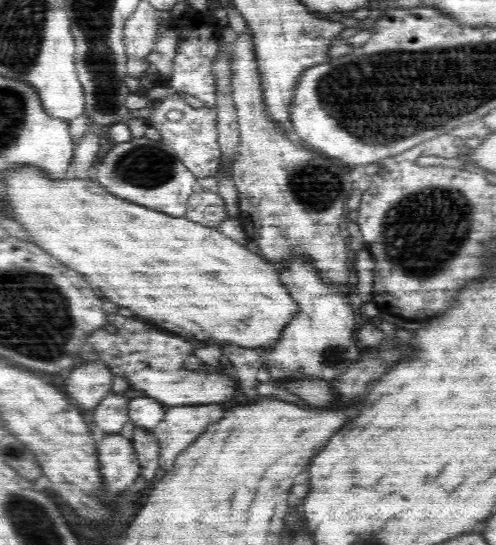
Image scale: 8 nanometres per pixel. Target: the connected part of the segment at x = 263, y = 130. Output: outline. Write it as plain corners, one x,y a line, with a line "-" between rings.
246,29
240,34
238,34
237,39
231,45
231,69
233,72
231,78
231,87
233,92
233,103
236,104
235,112
238,115
238,119
236,120
236,124
239,126
239,150
235,152
235,160
231,163
231,176
236,184
236,189
238,189
239,193
239,209
240,214
238,216
239,221
241,222
241,227
244,228
244,233
248,240
254,241
259,250
261,250
261,254
264,258
270,261
272,264
278,264
286,261
293,261
294,258
303,258
303,261
311,262
311,266
314,266
314,269
318,269
318,276
322,277
324,281
330,281
330,285
334,285
334,288
342,289
342,294
346,294
346,298
349,301
353,300
352,292
353,287
348,283
348,267
346,267
346,260
350,257
350,252
348,252
348,246
344,244
344,242
348,242
347,236
342,234
342,230
340,229
340,218
344,216
344,204
346,204
346,200
350,200
350,196
352,196
352,192
356,192
358,190
352,190
352,188
358,188
357,186
352,186
353,180
350,177
350,172
346,169
344,172
344,168
342,168
342,162
336,161
336,159
328,158
324,153
320,153
318,151
312,152
312,150
300,150
300,148
296,148
290,140
288,140
288,136
284,136
284,134
280,134
278,132
278,128
274,126
274,121
268,117
263,97
263,90
260,80
260,73
258,70
258,65
256,62
256,57
254,54
254,45
251,44
250,38
250,29

